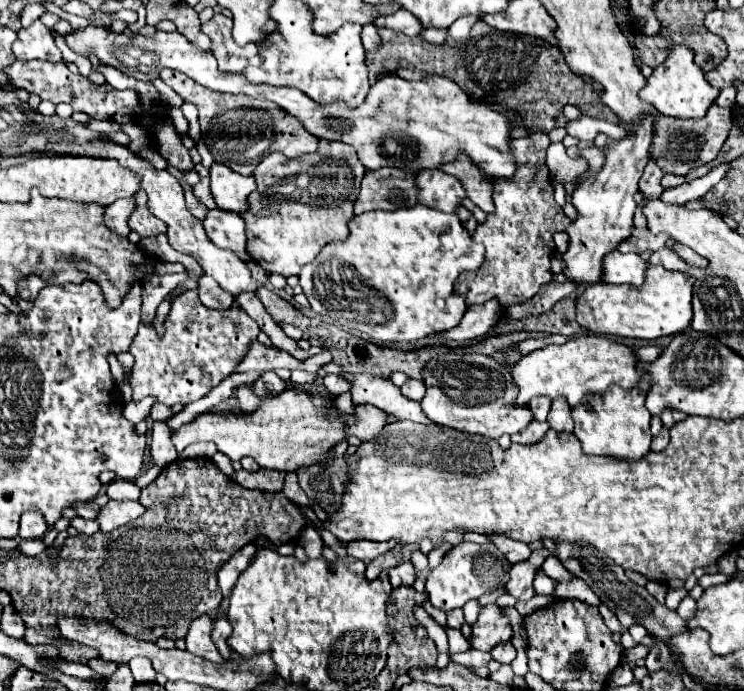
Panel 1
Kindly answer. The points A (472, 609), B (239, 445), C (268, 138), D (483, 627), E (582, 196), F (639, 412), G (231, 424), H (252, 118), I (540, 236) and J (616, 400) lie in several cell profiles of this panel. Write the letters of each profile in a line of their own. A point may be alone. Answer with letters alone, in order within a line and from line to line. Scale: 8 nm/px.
A
B G
C H
D
E
F J
I

